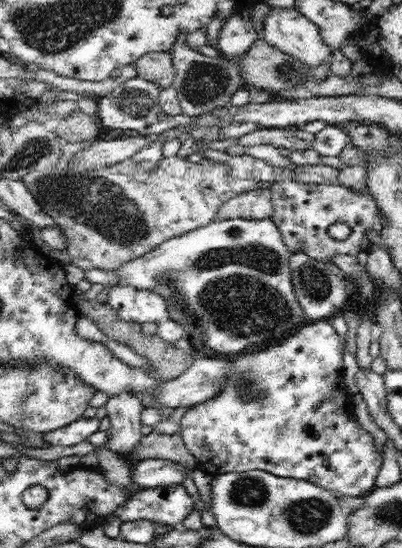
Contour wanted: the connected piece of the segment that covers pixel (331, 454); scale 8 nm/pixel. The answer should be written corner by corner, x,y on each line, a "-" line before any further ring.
316,320
312,324
301,326
292,334
282,340
278,344
271,344
263,349
245,351
244,353
236,354
231,358
226,358
227,367
223,374
223,379
219,387
213,392
210,398
198,402
186,408
184,416
181,418
180,433
186,441
186,446
198,459
198,466
201,470
206,471
212,477
220,476
220,474
228,474
230,472
248,472
248,471
268,471
276,476
294,477
300,480
309,480
310,482
322,485
334,491
340,498
358,498
367,497
370,492
373,492
376,487
378,474
384,466
384,453
378,450
376,441
368,430
364,430
357,419
354,417
356,406
354,406
354,394
350,394
346,390
344,383
344,352
346,352
347,342
338,334
337,330
332,327
332,324
327,320

